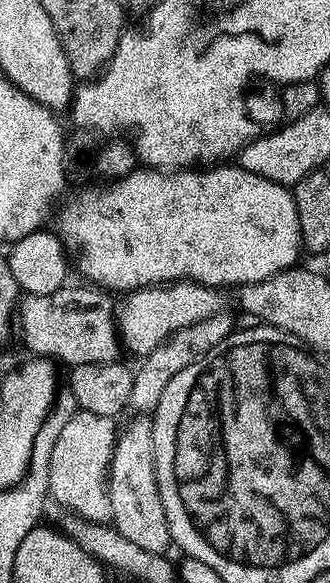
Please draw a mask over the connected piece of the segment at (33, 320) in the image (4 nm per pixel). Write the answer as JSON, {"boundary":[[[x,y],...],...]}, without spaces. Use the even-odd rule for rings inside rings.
{"boundary":[[[65,284],[50,296],[24,294],[18,303],[18,338],[33,355],[65,362],[68,368],[82,364],[115,362],[121,357],[118,314],[103,289],[88,284]],[[105,294],[105,295],[104,295]]]}

